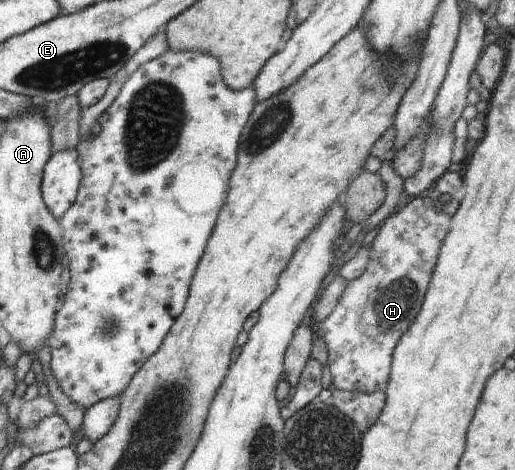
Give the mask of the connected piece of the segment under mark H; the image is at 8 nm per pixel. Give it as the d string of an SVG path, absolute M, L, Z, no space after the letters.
M427 195L409 198L409 201L402 207L399 212L395 212L392 216L382 221L376 228L375 232L371 235L372 250L370 252L370 262L364 270L364 274L360 278L356 278L348 283L346 290L342 294L342 298L338 300L336 307L332 310L332 314L328 316L324 321L314 328L314 332L317 338L322 338L326 349L328 350L328 368L332 373L332 384L340 391L357 391L357 392L384 392L388 385L388 376L390 376L392 358L394 350L398 345L398 340L404 335L404 332L410 328L414 318L418 316L420 308L422 308L422 300L424 300L424 294L426 294L426 288L430 285L431 276L434 271L434 266L437 262L438 252L440 251L442 240L444 236L450 231L452 225L451 217L442 211L435 209L435 202L431 200Z

